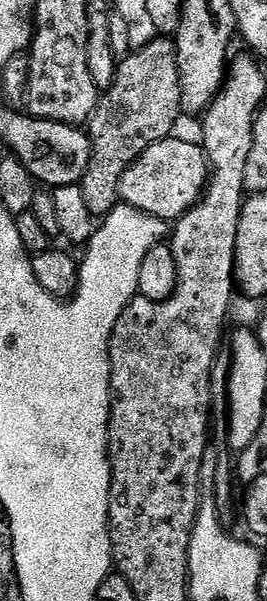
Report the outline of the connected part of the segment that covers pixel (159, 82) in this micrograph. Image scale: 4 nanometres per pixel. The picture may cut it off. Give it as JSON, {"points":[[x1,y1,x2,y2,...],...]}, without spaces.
{"points":[[169,36,156,38,125,54,118,62,112,87,98,98,98,105,88,122,90,162,80,182,84,204,95,219,101,219,119,204,118,183,124,171,148,147,165,141,175,132,178,113,183,112,178,64,174,42]]}

